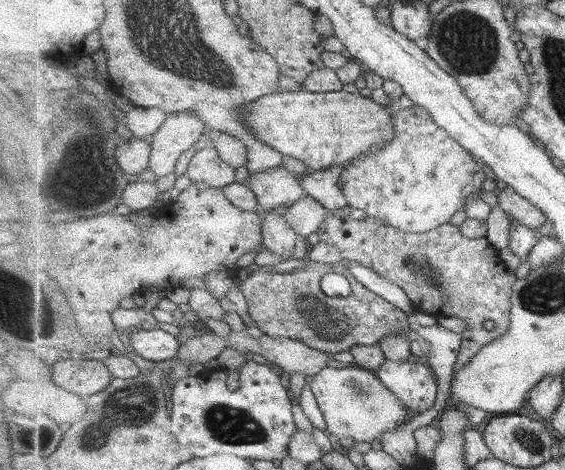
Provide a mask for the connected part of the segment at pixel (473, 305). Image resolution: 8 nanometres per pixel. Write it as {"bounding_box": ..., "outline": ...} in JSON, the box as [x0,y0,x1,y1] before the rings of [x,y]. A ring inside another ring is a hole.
{"bounding_box":[317,213,518,371],"outline":[[[332,213],[326,215],[317,234],[319,241],[340,248],[343,258],[358,260],[362,265],[374,269],[380,276],[402,287],[417,311],[434,317],[461,317],[467,323],[467,331],[463,334],[463,346],[454,367],[455,371],[466,368],[485,346],[503,337],[511,329],[513,311],[511,295],[518,278],[514,271],[510,271],[502,260],[497,258],[497,250],[487,238],[467,238],[460,230],[460,226],[450,223],[426,233],[413,234],[392,227],[388,222],[378,218],[367,216],[364,220],[356,220],[349,215],[339,216]]]}

